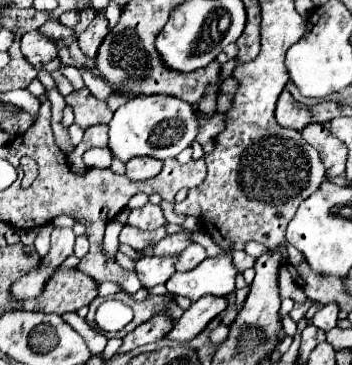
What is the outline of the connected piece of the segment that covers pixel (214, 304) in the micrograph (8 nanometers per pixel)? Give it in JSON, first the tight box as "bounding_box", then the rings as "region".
{"bounding_box":[167,297,227,343],"region":[[[201,297],[195,301],[181,319],[173,325],[173,329],[167,333],[167,339],[187,343],[193,337],[197,337],[213,319],[227,307],[225,297]]]}

